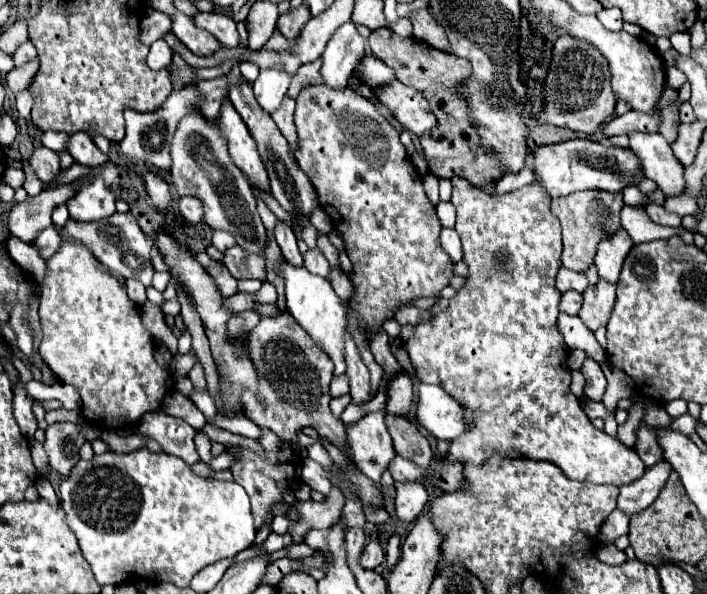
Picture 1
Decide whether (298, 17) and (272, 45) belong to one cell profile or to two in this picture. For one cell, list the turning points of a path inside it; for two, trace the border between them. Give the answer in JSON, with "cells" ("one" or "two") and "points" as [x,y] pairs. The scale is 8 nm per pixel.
{"cells":"two","points":[[276,27],[277,29],[279,29],[279,31],[281,31],[281,35],[283,35],[283,37],[286,37],[289,41],[291,41]]}

